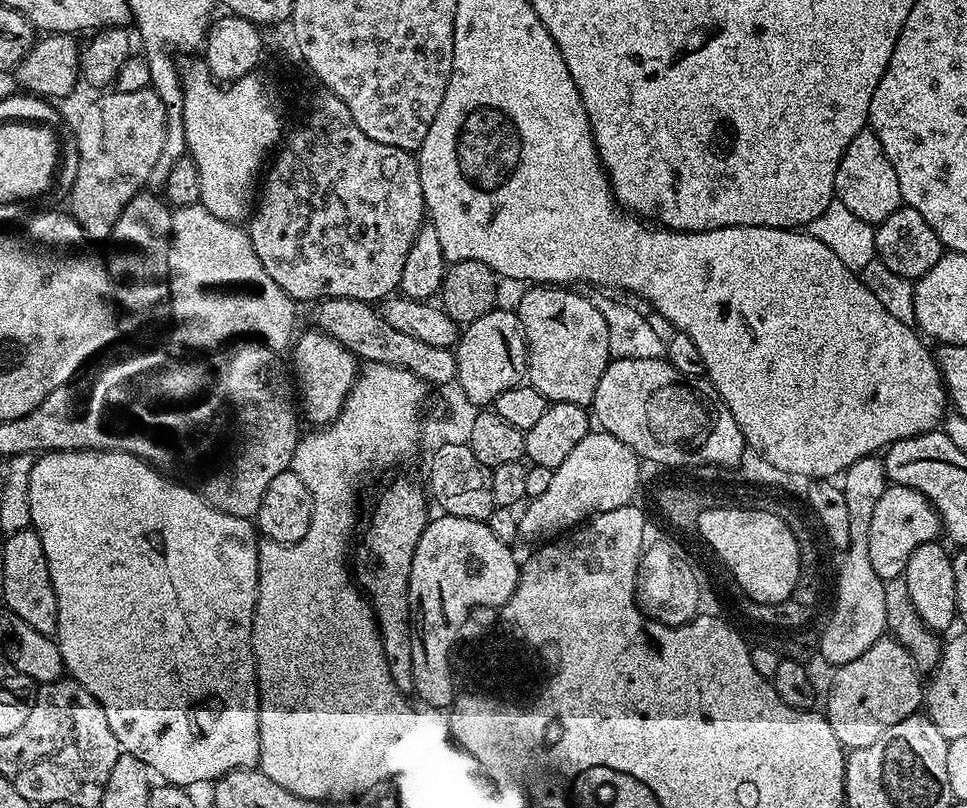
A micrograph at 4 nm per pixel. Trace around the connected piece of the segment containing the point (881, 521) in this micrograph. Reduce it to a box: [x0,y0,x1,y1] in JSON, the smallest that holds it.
[870,483,941,581]

